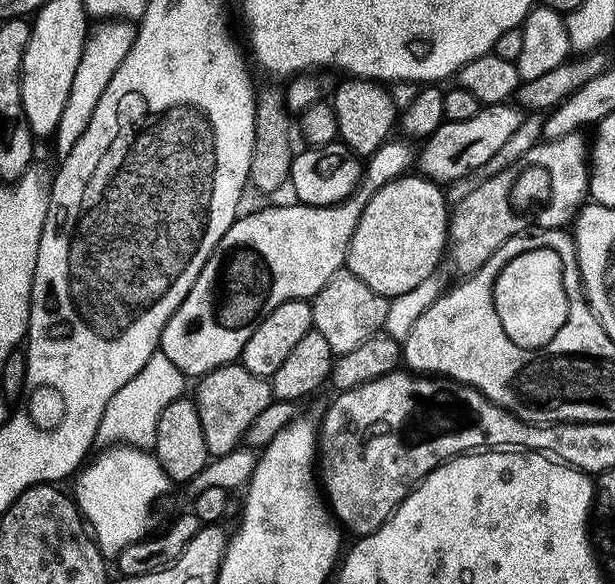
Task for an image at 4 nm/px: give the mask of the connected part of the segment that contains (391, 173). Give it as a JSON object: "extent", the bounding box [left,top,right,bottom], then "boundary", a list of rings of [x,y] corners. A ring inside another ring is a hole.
{"extent":[158,138,418,377],"boundary":[[[389,138],[377,151],[367,156],[366,166],[360,176],[360,183],[349,199],[343,199],[329,207],[308,207],[302,202],[292,201],[289,207],[264,207],[261,211],[252,211],[249,215],[241,214],[226,229],[222,241],[210,253],[206,265],[198,273],[194,285],[190,285],[190,293],[174,309],[170,321],[162,329],[162,337],[158,351],[170,357],[174,365],[185,377],[203,377],[214,369],[227,363],[239,360],[246,341],[250,341],[250,333],[258,329],[262,320],[278,305],[291,299],[311,300],[324,288],[336,272],[345,266],[348,257],[348,246],[354,237],[354,229],[374,193],[382,189],[390,181],[399,179],[409,170],[408,167],[417,162],[418,151],[407,138]]]}

